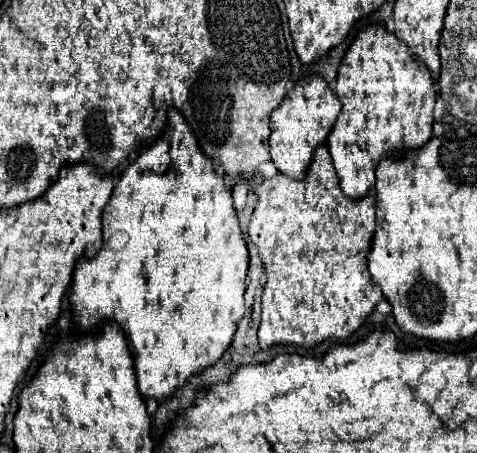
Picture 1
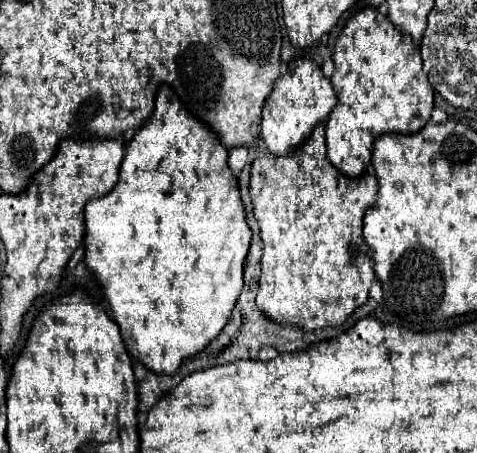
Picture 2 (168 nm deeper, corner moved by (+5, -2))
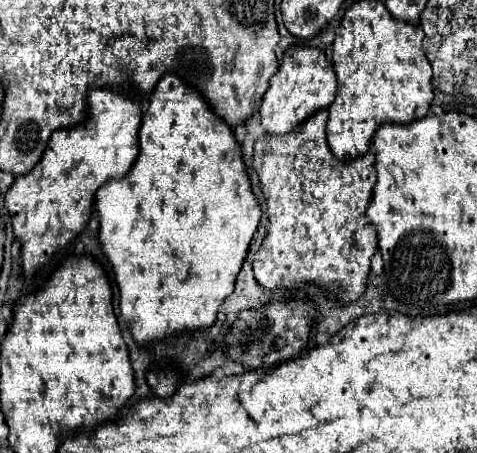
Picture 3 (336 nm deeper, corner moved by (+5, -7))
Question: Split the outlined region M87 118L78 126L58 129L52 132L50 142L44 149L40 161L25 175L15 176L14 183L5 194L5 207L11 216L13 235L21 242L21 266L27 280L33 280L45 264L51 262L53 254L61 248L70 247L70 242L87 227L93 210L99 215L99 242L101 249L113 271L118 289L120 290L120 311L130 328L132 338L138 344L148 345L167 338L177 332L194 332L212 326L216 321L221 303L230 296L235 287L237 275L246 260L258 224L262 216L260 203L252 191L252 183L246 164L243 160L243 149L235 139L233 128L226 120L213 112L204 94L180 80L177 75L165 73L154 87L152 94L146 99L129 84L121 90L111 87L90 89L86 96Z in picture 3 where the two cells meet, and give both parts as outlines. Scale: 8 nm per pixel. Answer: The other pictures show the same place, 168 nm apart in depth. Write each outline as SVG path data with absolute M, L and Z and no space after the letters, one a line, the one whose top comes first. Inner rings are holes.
M165 73L154 87L152 94L145 99L144 112L139 131L139 152L129 173L122 179L109 180L96 192L94 210L99 215L99 242L101 249L113 271L118 289L120 290L120 311L130 328L132 338L138 344L148 345L167 338L177 332L194 332L212 326L216 321L221 303L230 296L235 287L237 275L246 260L246 254L251 246L258 224L262 216L246 164L243 160L243 149L235 139L233 128L226 120L213 112L204 94L180 80L177 75Z
M129 84L121 90L111 87L90 89L86 96L87 118L78 126L52 132L50 142L40 161L25 175L15 176L14 183L5 194L5 207L11 216L13 235L21 242L21 266L27 280L33 280L53 254L70 242L87 227L94 210L96 192L109 180L125 177L139 152L139 131L144 112L145 98Z

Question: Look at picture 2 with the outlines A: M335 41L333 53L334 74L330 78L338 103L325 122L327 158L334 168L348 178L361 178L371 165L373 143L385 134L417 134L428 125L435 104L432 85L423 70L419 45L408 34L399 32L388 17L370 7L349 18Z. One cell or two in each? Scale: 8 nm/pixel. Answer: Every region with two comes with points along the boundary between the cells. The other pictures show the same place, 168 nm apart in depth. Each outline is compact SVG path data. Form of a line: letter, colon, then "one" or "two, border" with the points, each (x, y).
A: one

